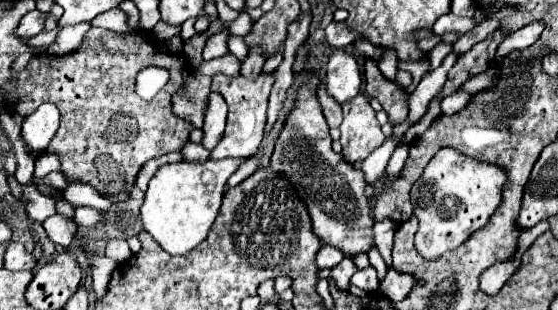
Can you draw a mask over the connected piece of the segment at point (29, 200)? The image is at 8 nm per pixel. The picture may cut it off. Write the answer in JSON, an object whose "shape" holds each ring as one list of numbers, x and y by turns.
{"shape":[[21,185,21,189,23,189,25,211,29,213,31,219,43,223,47,217,51,217,55,213,55,201,37,193,35,185]]}

